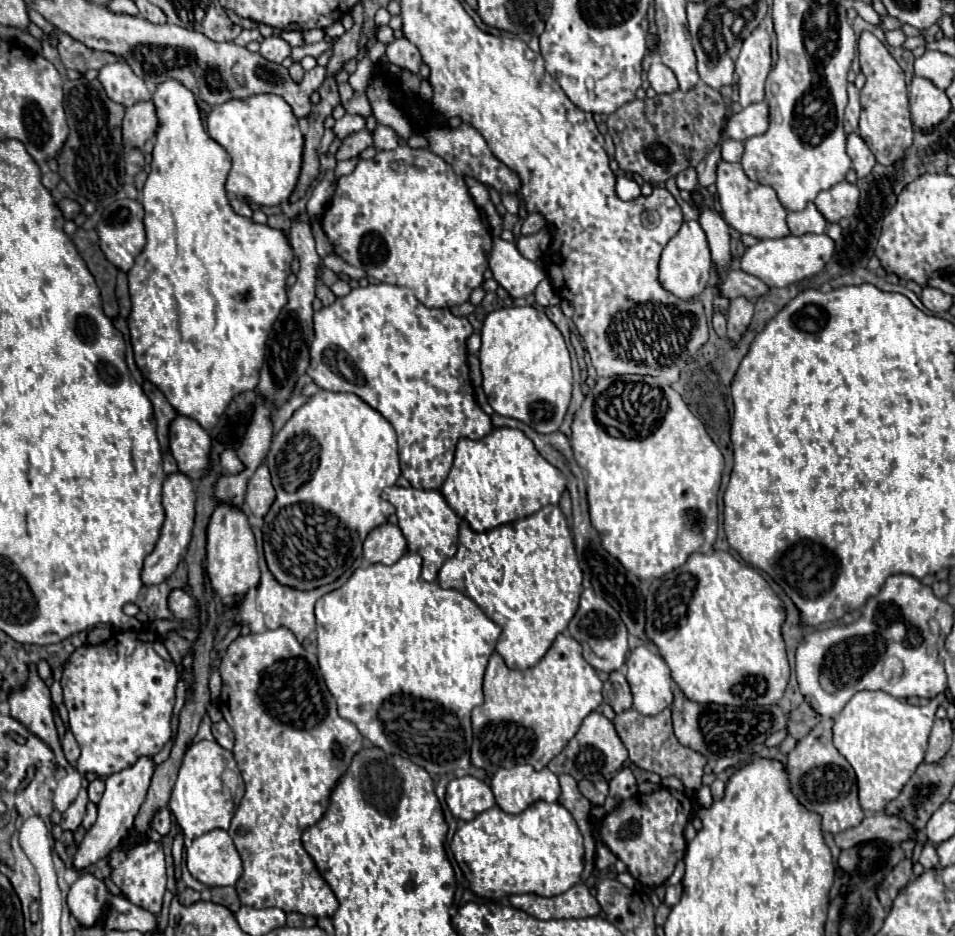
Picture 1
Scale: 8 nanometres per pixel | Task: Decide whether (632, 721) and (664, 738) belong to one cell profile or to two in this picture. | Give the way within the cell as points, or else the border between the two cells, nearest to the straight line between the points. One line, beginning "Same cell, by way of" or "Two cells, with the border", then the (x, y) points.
Same cell, by way of (645, 733)

